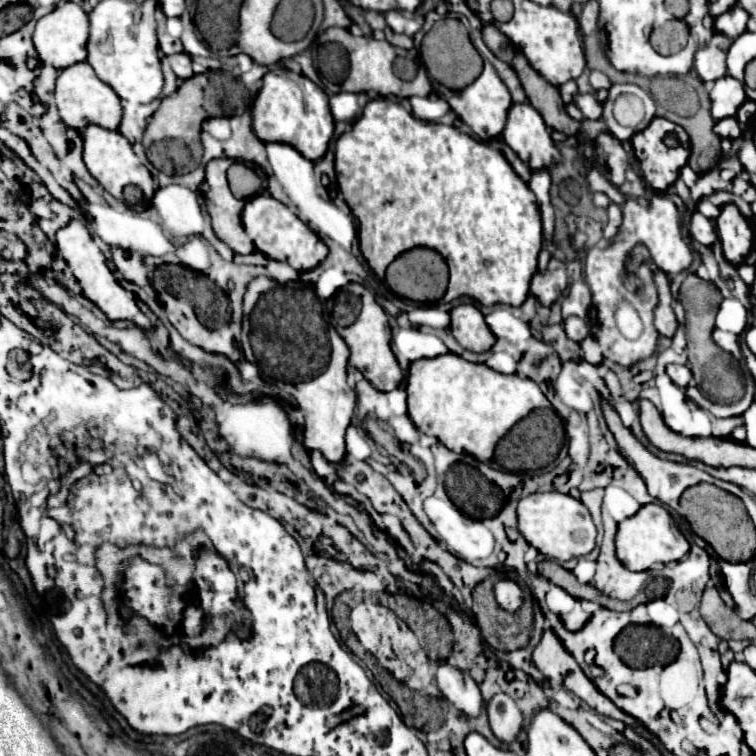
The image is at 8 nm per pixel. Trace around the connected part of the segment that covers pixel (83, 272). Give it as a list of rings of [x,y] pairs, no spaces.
[[[72,220],[68,226],[60,228],[56,232],[56,246],[58,246],[60,256],[68,262],[70,270],[74,272],[76,280],[80,282],[82,294],[88,300],[92,300],[110,320],[130,320],[130,322],[134,322],[134,324],[138,324],[142,328],[146,326],[146,316],[136,306],[134,296],[118,284],[118,280],[114,278],[114,274],[110,272],[110,268],[106,264],[104,254],[100,252],[100,248],[96,246],[96,242],[92,240],[90,232],[86,230],[86,226],[82,222]]]

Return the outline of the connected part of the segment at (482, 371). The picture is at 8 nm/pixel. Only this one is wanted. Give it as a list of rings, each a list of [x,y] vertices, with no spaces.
[[[452,352],[434,360],[416,360],[408,372],[408,416],[416,428],[438,438],[458,454],[470,454],[488,466],[496,466],[494,448],[498,440],[536,408],[552,408],[538,384],[518,374],[500,374],[486,364],[468,362]]]

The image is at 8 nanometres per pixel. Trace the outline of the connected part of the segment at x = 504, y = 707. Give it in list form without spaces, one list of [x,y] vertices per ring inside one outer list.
[[[494,694],[486,706],[490,728],[502,742],[512,742],[522,728],[522,714],[508,694]]]

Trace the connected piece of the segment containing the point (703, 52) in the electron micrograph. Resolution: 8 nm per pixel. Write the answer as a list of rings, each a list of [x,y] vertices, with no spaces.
[[[716,32],[710,42],[696,52],[694,70],[702,80],[718,80],[726,74],[726,54],[732,46],[732,40],[720,32]]]

